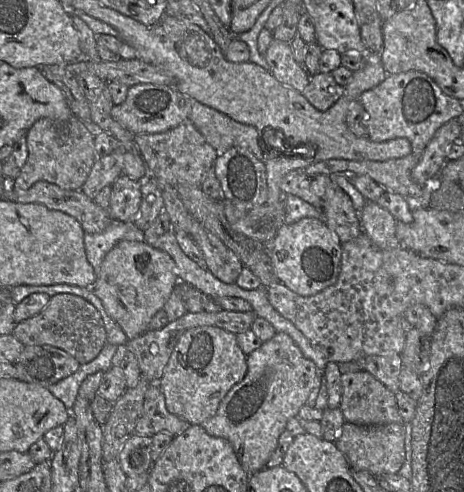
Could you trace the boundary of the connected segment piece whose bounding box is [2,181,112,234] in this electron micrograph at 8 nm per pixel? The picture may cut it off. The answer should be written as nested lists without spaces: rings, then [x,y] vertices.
[[[38,181],[23,191],[14,191],[8,185],[2,198],[23,204],[42,204],[50,210],[61,211],[77,219],[85,233],[100,233],[112,222],[108,209],[97,205],[82,188],[64,190],[55,184]]]

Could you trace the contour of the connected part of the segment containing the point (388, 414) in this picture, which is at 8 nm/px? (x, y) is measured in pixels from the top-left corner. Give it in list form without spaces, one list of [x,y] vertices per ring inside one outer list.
[[[365,369],[342,375],[340,409],[346,422],[361,426],[404,423],[395,394]]]

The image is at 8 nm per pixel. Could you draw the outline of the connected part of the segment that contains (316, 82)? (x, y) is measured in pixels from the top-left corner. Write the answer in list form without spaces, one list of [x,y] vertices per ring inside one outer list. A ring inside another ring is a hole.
[[[317,73],[310,79],[303,95],[317,110],[324,112],[343,95],[344,87],[336,83],[331,73]]]

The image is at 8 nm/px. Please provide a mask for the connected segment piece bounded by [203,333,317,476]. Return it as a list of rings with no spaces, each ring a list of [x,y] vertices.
[[[276,333],[273,338],[262,343],[262,345],[258,349],[256,349],[247,356],[247,373],[245,377],[243,378],[242,381],[240,381],[230,389],[230,391],[220,402],[216,414],[212,416],[209,420],[207,420],[203,424],[203,427],[209,435],[225,439],[230,443],[242,468],[248,474],[248,476],[251,476],[252,474],[266,467],[267,462],[269,461],[271,455],[273,454],[277,447],[280,435],[286,430],[286,424],[288,420],[292,417],[297,417],[300,408],[306,405],[306,401],[309,397],[309,394],[316,385],[316,377],[317,367],[314,364],[314,362],[304,357],[299,347],[294,343],[294,341],[289,335],[285,333]]]

